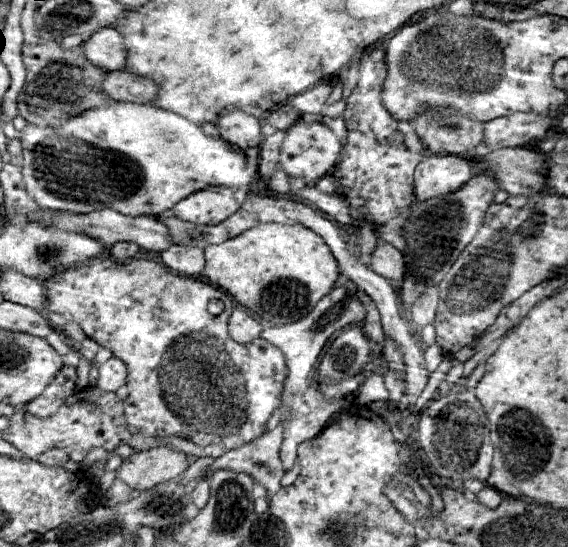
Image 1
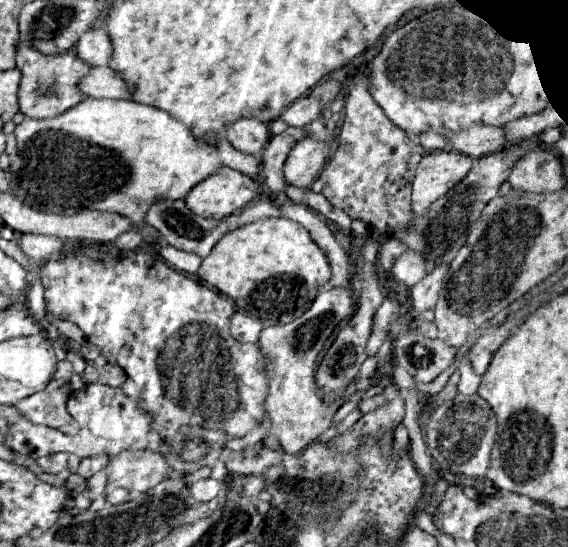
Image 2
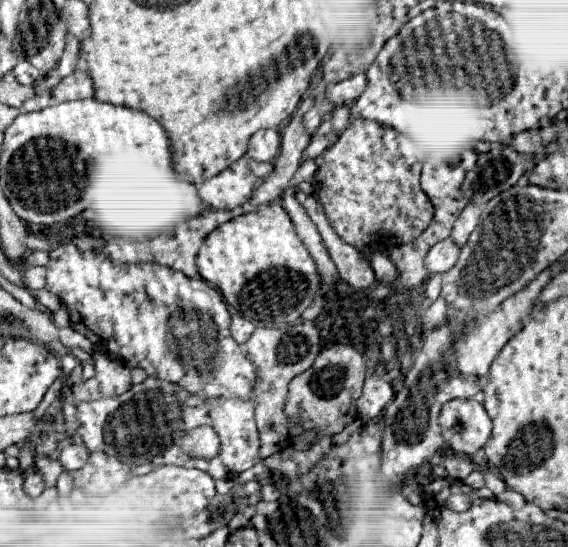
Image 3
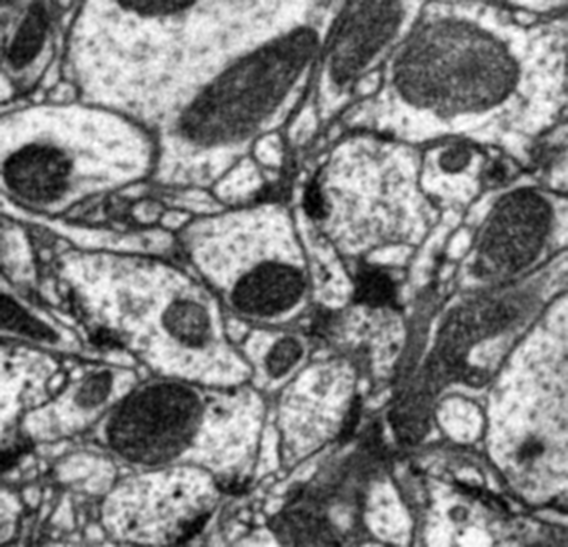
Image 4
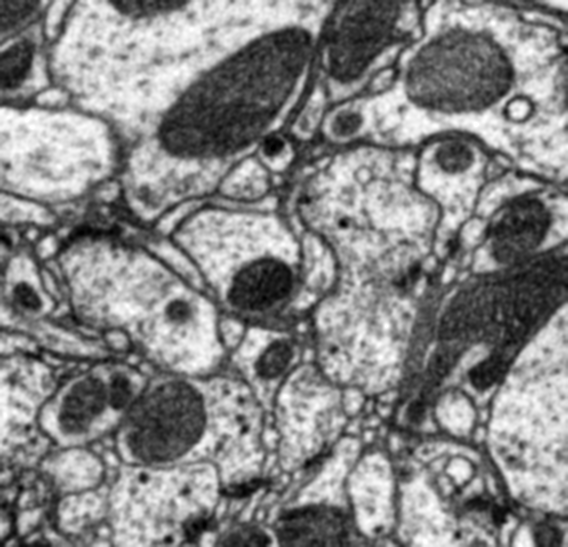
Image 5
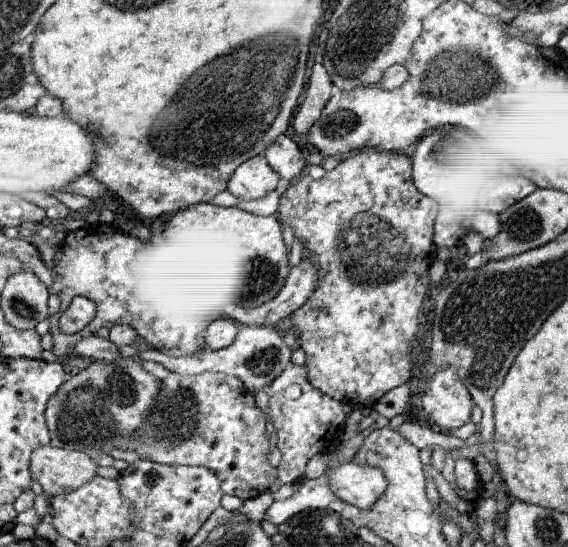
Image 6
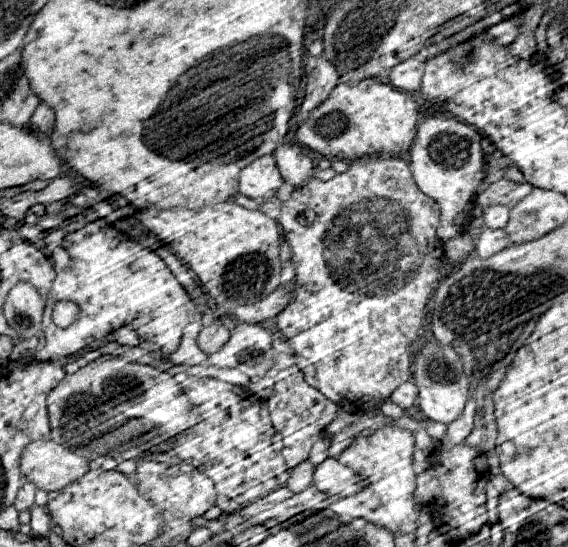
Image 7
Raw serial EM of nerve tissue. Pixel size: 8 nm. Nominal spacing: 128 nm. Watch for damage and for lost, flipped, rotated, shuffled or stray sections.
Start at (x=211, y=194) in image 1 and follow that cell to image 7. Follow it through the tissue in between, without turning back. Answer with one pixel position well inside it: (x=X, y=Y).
(x=261, y=181)

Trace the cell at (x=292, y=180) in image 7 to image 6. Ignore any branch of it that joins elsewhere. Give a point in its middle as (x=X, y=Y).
(x=284, y=156)

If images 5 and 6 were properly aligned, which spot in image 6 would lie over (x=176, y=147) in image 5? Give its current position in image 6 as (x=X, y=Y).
(x=176, y=147)

